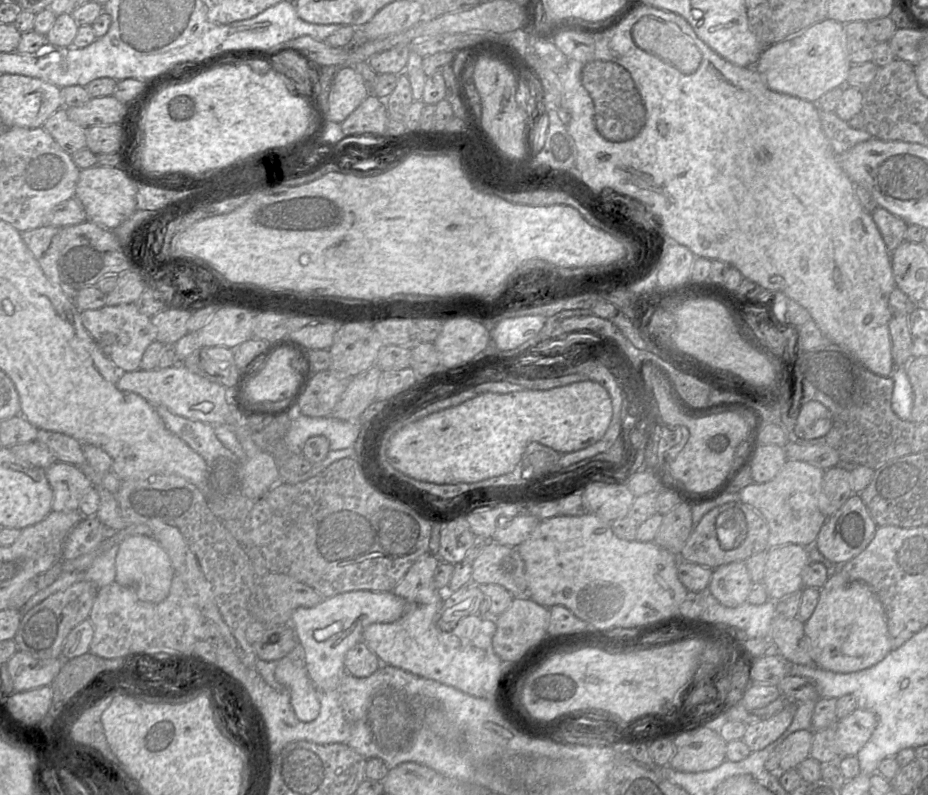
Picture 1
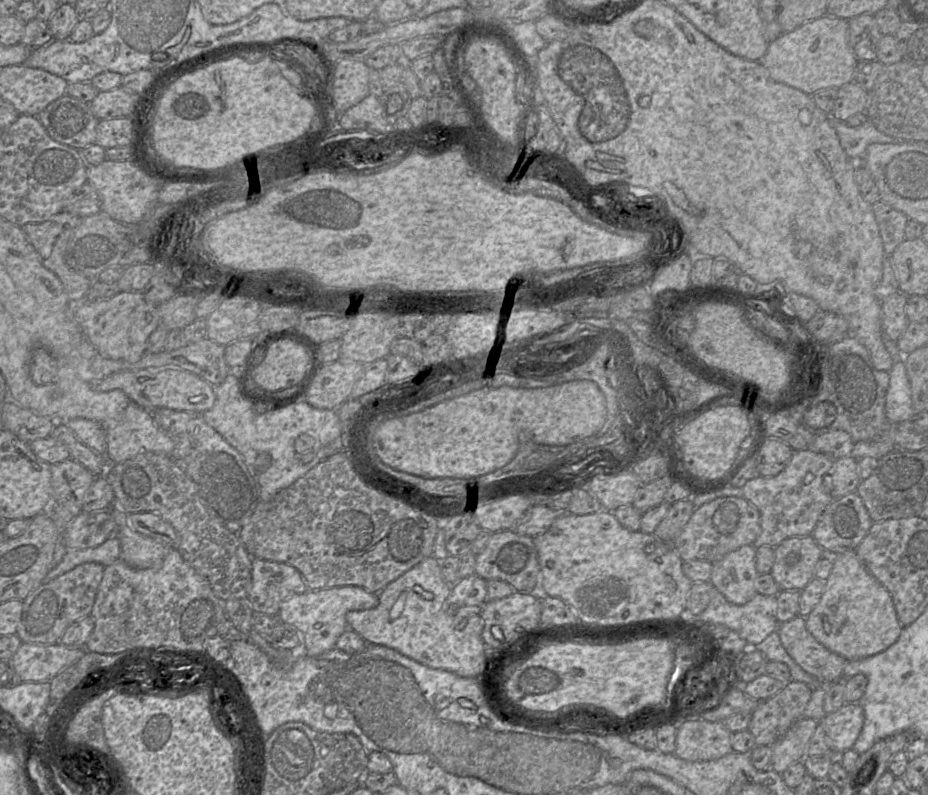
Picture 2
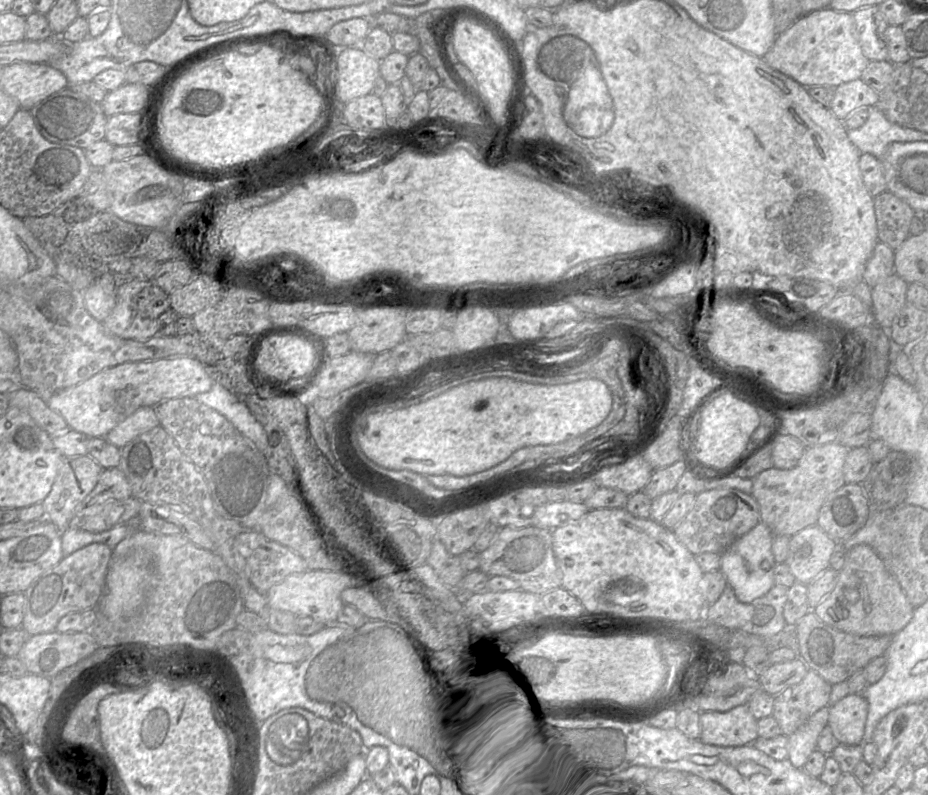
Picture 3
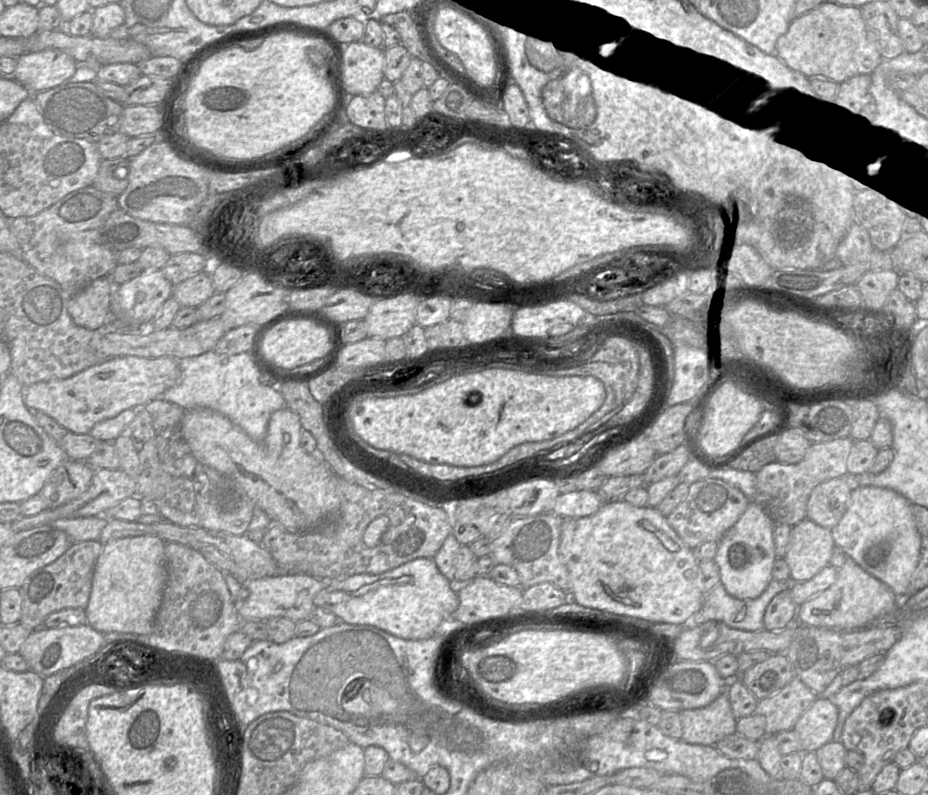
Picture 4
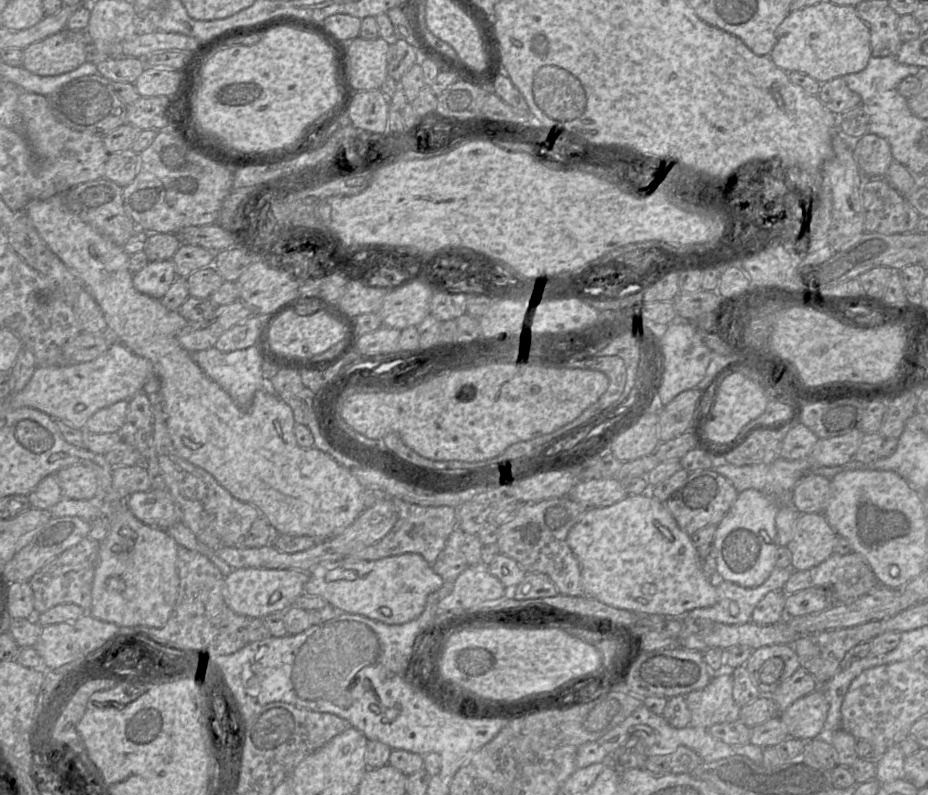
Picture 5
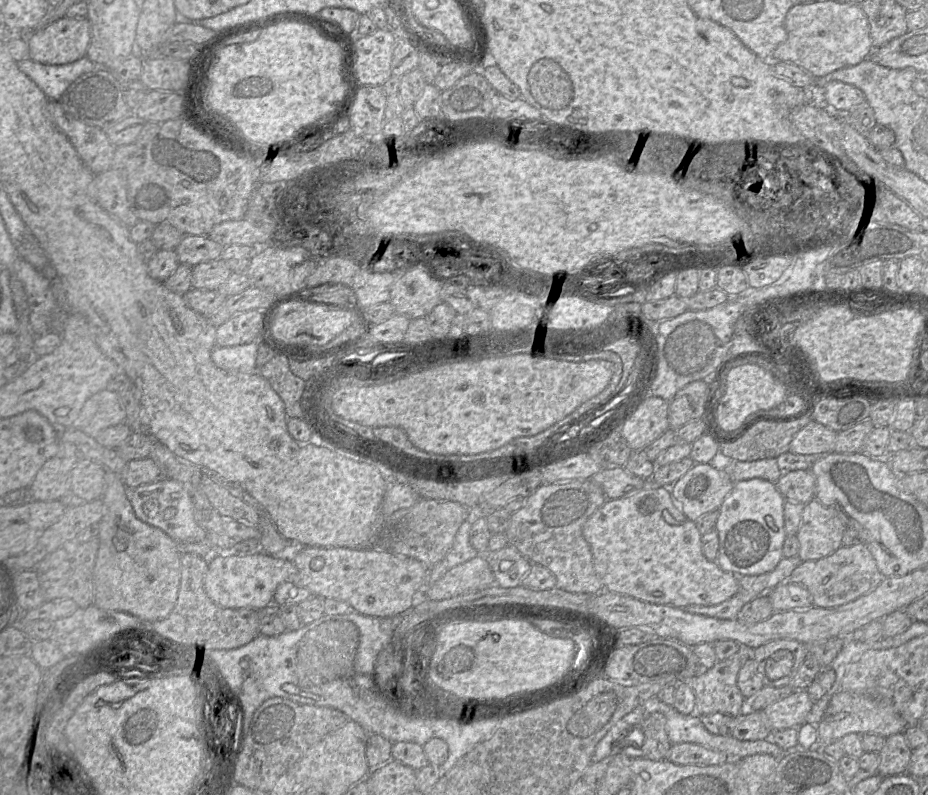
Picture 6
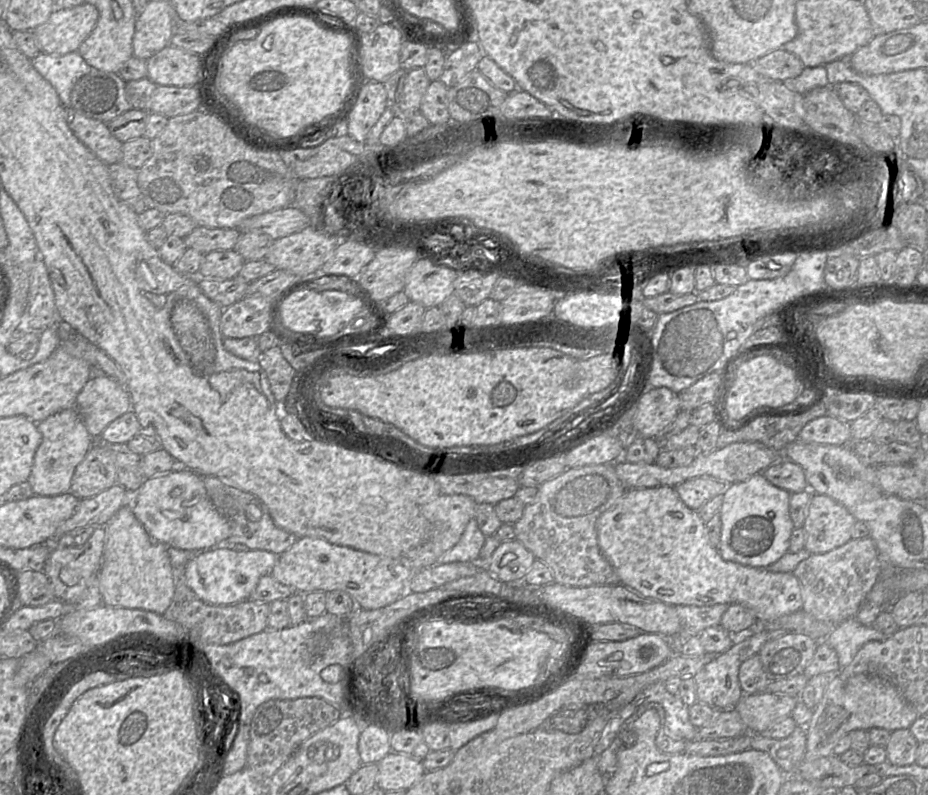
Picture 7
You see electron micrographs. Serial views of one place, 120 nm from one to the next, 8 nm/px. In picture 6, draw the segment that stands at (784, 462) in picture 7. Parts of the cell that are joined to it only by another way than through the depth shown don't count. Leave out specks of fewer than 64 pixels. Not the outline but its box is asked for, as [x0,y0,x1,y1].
[776,470,815,505]

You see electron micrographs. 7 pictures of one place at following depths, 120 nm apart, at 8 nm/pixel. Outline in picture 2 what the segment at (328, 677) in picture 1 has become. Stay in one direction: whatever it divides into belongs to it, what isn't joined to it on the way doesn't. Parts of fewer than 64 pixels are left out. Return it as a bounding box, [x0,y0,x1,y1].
[277,586,378,657]

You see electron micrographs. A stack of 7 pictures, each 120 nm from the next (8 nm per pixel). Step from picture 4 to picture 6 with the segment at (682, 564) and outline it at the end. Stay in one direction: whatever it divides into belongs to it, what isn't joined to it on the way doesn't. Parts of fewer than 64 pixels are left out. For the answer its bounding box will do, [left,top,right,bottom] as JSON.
[582,487,739,608]

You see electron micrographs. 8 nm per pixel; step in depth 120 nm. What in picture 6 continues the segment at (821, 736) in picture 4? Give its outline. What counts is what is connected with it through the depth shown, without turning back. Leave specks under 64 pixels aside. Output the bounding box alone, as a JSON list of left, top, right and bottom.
[761,690,814,731]

